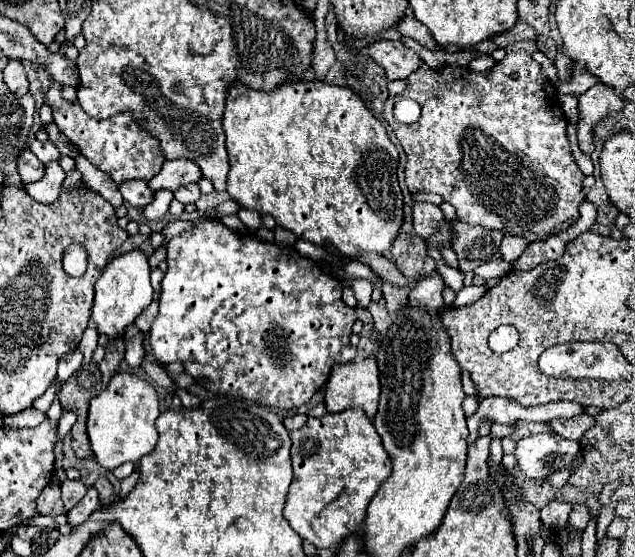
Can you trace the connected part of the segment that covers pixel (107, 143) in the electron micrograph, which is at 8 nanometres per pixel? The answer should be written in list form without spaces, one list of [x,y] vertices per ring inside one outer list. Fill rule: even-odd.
[[[55,81],[51,83],[49,91],[47,91],[47,103],[53,107],[53,119],[59,127],[61,133],[65,133],[81,151],[81,155],[85,155],[95,167],[99,167],[101,171],[109,173],[113,177],[113,181],[123,181],[123,179],[145,179],[149,181],[151,177],[155,177],[163,165],[163,157],[161,157],[161,149],[157,149],[157,141],[153,141],[153,137],[149,137],[131,117],[129,113],[119,113],[117,117],[109,117],[107,121],[97,121],[89,115],[85,115],[85,111],[81,109],[81,105],[69,105],[67,101],[61,99],[61,85],[57,85]]]

